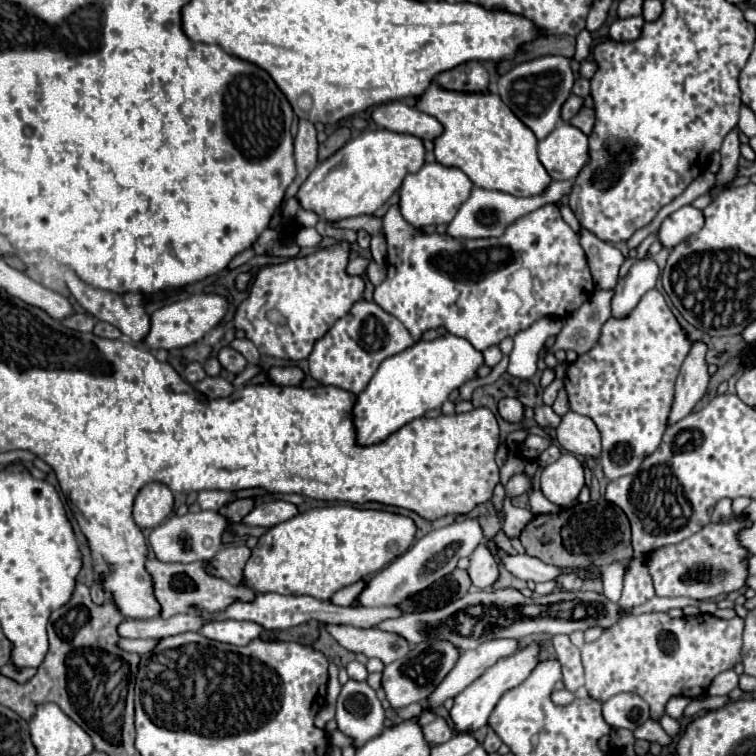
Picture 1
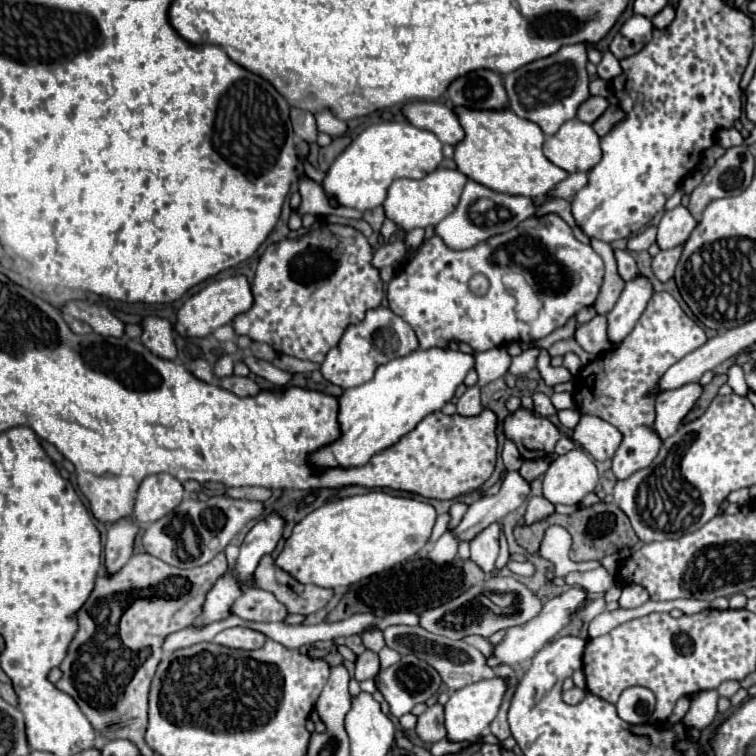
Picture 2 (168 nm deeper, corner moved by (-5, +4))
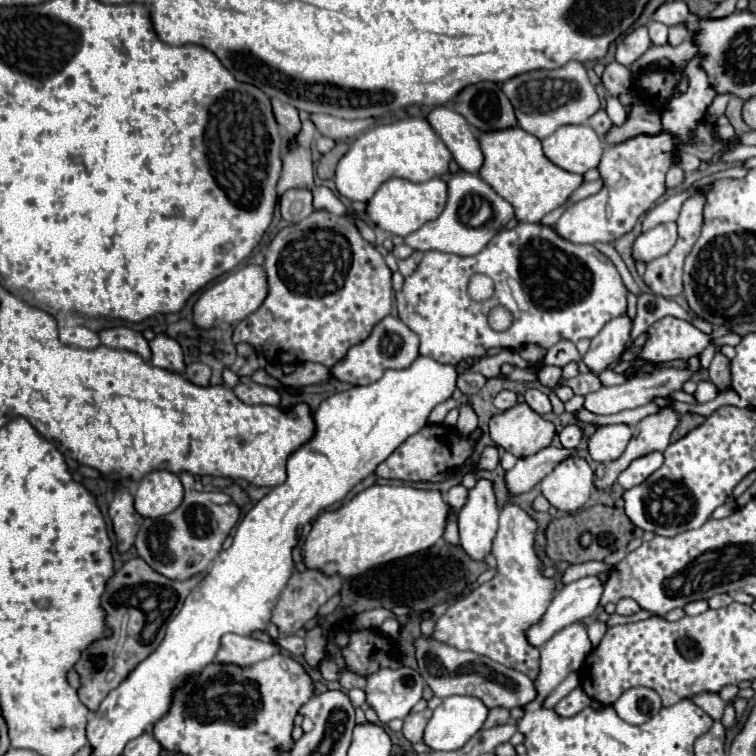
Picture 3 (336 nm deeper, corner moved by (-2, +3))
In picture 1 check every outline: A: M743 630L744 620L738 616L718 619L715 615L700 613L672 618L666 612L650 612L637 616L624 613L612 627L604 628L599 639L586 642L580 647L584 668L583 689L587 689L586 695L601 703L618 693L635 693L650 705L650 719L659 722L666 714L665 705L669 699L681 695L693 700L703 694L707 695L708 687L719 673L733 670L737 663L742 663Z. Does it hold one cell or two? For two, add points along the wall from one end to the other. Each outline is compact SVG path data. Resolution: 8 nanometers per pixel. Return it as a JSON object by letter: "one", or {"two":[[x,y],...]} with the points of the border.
{"A":"one"}

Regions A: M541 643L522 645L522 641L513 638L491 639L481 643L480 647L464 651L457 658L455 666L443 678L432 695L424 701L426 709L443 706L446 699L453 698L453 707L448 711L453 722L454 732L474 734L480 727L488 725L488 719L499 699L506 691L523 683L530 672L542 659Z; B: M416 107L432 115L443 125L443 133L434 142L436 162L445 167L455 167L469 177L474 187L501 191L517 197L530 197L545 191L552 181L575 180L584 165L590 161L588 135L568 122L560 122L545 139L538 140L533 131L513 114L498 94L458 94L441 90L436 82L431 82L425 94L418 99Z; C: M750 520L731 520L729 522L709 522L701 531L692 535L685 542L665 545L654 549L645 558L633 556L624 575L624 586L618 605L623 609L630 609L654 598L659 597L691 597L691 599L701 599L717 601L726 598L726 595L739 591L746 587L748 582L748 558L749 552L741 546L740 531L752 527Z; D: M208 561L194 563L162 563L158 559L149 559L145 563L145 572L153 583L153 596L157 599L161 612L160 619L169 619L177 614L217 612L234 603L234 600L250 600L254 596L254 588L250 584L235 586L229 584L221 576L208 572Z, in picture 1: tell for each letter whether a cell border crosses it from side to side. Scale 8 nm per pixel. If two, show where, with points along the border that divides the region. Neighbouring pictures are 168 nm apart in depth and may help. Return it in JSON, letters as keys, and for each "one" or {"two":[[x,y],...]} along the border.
{"A":{"two":[[521,644],[515,653],[497,660],[463,688],[454,698]]},"B":{"two":[[539,140],[537,143],[538,160],[554,180]]},"C":{"two":[[644,558],[643,560],[649,578],[652,581],[655,595]]},"D":"one"}

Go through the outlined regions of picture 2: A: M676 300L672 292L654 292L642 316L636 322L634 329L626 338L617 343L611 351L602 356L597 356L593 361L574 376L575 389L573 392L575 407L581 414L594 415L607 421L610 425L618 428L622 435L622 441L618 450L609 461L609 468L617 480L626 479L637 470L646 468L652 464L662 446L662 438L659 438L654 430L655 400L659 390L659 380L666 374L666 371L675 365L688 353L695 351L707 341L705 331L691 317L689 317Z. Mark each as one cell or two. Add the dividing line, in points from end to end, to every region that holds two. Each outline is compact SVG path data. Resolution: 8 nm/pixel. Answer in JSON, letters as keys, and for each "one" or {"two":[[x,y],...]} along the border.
{"A":"one"}

